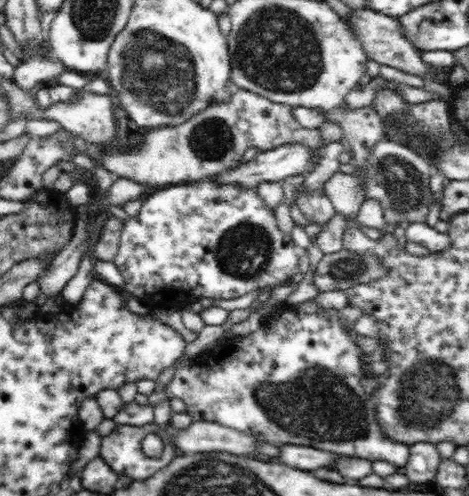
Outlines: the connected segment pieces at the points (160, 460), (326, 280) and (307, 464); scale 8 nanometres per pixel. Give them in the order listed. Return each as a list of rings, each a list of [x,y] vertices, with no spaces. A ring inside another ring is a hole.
[[[156,422],[145,423],[142,426],[134,426],[133,424],[116,426],[110,434],[101,438],[99,455],[106,461],[107,466],[110,466],[110,469],[120,476],[134,478],[134,480],[148,478],[150,474],[168,466],[172,459],[177,456],[178,450],[176,439],[173,438],[173,430],[170,423],[158,426]],[[150,433],[160,435],[164,441],[164,452],[158,458],[150,458],[142,450],[141,440]]]
[[[342,248],[321,258],[313,275],[313,283],[319,292],[345,291],[358,283],[380,280],[384,274],[386,267],[382,265],[382,257],[372,252],[364,252],[360,256],[356,251]]]
[[[286,444],[286,446],[282,446],[280,458],[288,466],[298,466],[300,470],[316,470],[316,468],[324,468],[324,466],[334,464],[334,460],[338,460],[338,454],[310,448],[310,446]]]

